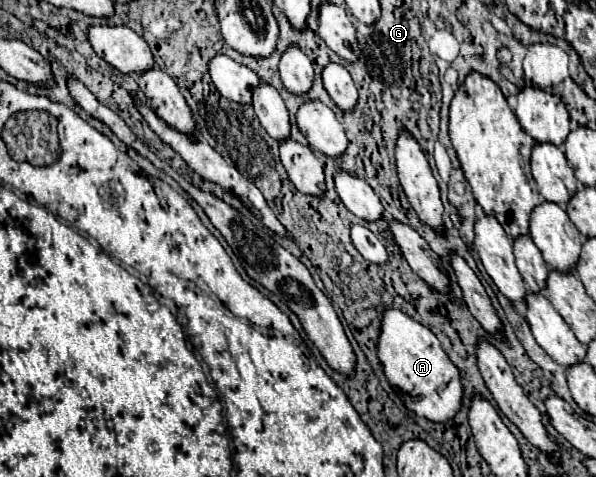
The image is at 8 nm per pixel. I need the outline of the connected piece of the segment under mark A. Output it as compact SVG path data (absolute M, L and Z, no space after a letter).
M388 309L382 321L378 357L392 387L400 389L404 405L430 421L450 421L462 405L460 369L444 353L436 335L398 309Z

